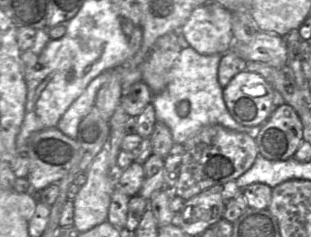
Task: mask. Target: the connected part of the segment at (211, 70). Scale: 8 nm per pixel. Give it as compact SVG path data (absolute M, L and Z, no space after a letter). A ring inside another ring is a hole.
M187 47L182 49L171 70L168 73L168 83L163 92L154 94L151 104L155 110L157 121L161 121L167 125L172 134L173 142L183 145L192 135L202 128L210 125L221 125L225 128L236 132L243 132L255 139L263 125L244 126L237 123L229 114L225 102L223 100L223 88L218 82L218 67L222 54L202 55L193 48ZM185 102L189 106L189 113L186 117L180 117L177 114L177 106L179 103Z

